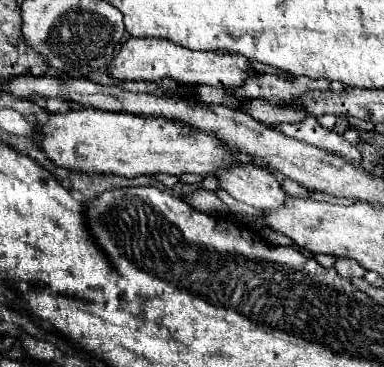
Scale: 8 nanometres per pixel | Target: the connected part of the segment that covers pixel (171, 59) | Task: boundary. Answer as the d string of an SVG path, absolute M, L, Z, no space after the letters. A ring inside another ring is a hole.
M129 39L121 45L119 53L113 57L109 65L109 75L115 79L133 79L133 81L161 81L163 77L171 77L181 85L213 85L223 89L243 87L249 77L259 75L259 71L251 65L249 59L235 53L215 53L215 51L191 51L187 47L179 47L167 39Z

